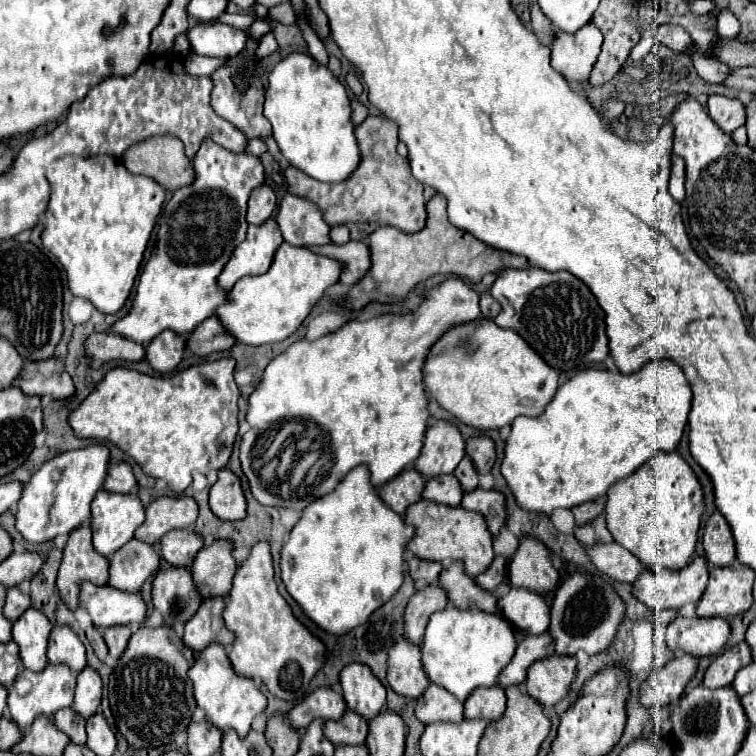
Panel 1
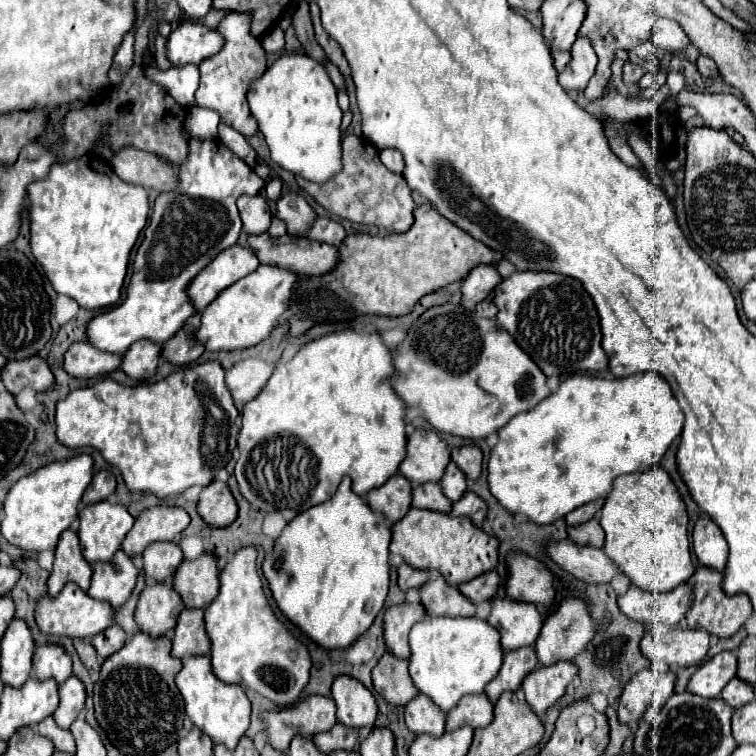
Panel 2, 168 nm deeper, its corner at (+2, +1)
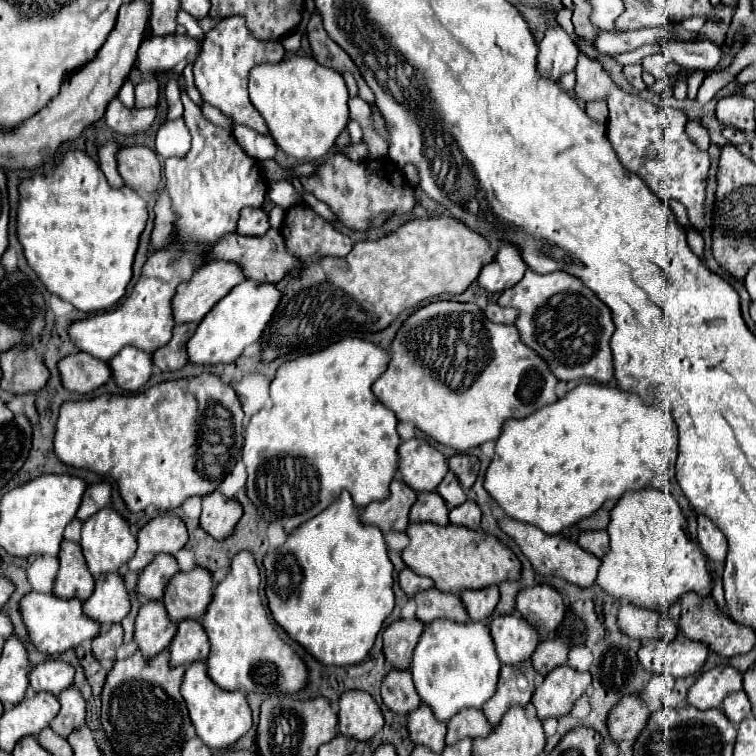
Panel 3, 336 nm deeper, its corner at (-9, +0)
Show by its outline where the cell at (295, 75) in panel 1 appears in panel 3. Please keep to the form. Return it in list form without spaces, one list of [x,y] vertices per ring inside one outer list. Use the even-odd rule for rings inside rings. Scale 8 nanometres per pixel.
[[[293,55],[289,59],[283,59],[281,63],[255,65],[249,71],[249,99],[257,107],[257,111],[263,115],[275,143],[287,155],[297,159],[307,159],[307,161],[321,159],[335,145],[335,139],[347,127],[347,121],[349,121],[349,113],[347,113],[349,97],[347,97],[347,87],[343,77],[337,71],[319,65],[313,57]]]

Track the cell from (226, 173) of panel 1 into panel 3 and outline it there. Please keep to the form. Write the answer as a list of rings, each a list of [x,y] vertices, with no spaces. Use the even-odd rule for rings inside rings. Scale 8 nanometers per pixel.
[[[183,93],[185,125],[191,131],[193,143],[185,157],[169,157],[165,161],[165,183],[173,203],[173,211],[179,215],[177,237],[169,249],[149,255],[143,265],[143,273],[135,283],[129,297],[113,309],[81,321],[73,321],[67,329],[71,343],[97,359],[109,361],[123,347],[131,345],[153,353],[171,339],[171,297],[179,283],[187,281],[201,265],[207,263],[207,249],[219,241],[225,233],[235,233],[239,211],[247,205],[263,205],[267,193],[267,181],[261,175],[261,167],[251,159],[235,141],[233,131],[213,125],[205,119],[199,107]]]

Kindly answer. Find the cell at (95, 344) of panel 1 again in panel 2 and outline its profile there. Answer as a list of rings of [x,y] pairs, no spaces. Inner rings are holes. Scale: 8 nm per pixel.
[[[76,342],[64,356],[64,368],[76,378],[92,378],[116,370],[122,364],[122,354],[110,354],[94,348],[90,342]]]

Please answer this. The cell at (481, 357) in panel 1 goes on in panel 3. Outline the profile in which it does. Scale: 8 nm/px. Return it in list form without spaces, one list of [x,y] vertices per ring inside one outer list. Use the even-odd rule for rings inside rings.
[[[437,301],[417,309],[403,321],[389,347],[389,365],[371,389],[399,421],[413,423],[427,437],[463,453],[485,441],[495,441],[503,423],[513,417],[513,409],[515,419],[523,419],[553,403],[557,399],[555,385],[557,377],[531,347],[523,345],[515,325],[491,323],[475,303]]]

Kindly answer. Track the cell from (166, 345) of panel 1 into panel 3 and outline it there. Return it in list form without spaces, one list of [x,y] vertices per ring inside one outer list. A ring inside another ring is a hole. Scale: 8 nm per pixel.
[[[135,347],[121,349],[107,365],[115,385],[125,391],[137,391],[141,385],[145,385],[153,369],[151,355]]]

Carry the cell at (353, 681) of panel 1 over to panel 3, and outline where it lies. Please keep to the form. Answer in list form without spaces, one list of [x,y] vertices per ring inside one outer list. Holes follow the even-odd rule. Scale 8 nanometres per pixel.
[[[345,691],[339,699],[339,733],[357,741],[369,741],[383,727],[379,705],[369,693]]]

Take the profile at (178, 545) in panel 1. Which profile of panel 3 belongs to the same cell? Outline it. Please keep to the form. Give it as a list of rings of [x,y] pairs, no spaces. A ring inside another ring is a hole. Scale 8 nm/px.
[[[159,555],[155,557],[155,561],[151,561],[151,565],[147,565],[141,573],[139,573],[139,581],[137,581],[137,595],[149,601],[159,601],[163,597],[163,589],[167,585],[167,581],[179,571],[177,561],[171,555]]]

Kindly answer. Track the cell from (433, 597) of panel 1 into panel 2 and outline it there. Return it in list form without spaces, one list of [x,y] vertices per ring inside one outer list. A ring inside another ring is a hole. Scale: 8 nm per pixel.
[[[396,604],[390,606],[384,614],[384,638],[388,650],[398,656],[398,658],[408,658],[410,648],[408,648],[408,632],[410,628],[420,622],[426,616],[424,608],[418,604]]]

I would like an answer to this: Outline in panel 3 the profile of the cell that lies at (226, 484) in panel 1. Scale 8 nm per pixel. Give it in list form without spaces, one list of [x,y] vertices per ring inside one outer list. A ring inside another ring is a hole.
[[[219,491],[203,497],[203,511],[199,525],[217,541],[229,537],[241,519],[243,509],[235,499],[223,497]]]

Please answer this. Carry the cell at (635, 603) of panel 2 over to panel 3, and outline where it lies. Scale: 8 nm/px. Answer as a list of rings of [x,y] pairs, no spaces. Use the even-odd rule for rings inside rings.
[[[621,603],[619,615],[617,615],[617,627],[623,631],[623,635],[631,639],[663,639],[663,637],[677,637],[677,625],[667,615],[635,607],[631,603]]]

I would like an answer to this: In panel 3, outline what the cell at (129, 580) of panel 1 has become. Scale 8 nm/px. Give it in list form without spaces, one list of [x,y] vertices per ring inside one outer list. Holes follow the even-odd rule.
[[[107,573],[95,581],[93,595],[83,603],[83,613],[99,625],[119,623],[129,613],[129,595],[119,573]]]

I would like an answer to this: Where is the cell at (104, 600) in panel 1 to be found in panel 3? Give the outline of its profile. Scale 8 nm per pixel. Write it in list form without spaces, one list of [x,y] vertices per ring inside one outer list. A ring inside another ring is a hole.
[[[27,593],[19,601],[19,611],[29,635],[29,641],[37,647],[41,653],[63,653],[67,649],[79,647],[83,641],[91,641],[99,633],[99,625],[85,617],[83,603],[79,599],[59,599],[51,593]]]

